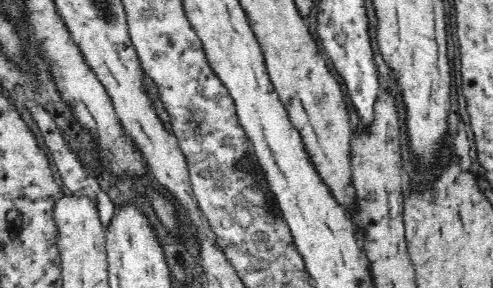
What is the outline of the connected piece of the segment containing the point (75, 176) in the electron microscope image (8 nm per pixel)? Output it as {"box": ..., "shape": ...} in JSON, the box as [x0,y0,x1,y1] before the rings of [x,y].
{"box":[25,98,114,231],"shape":[[[25,98],[25,101],[30,117],[36,123],[36,129],[39,129],[40,135],[44,140],[44,145],[48,147],[48,153],[52,156],[52,163],[56,165],[64,187],[66,187],[68,193],[72,195],[84,196],[94,200],[96,208],[98,208],[97,214],[98,217],[100,217],[100,222],[102,222],[102,226],[104,226],[104,231],[107,231],[107,227],[109,226],[111,219],[114,217],[114,205],[112,204],[112,201],[108,196],[106,196],[106,194],[104,194],[98,181],[94,177],[90,177],[90,174],[82,168],[78,157],[72,152],[72,150],[70,150],[70,148],[68,148],[66,141],[64,141],[64,137],[60,134],[58,125],[56,125],[54,119],[52,119],[52,115],[46,113],[42,107],[38,107],[38,103],[31,102],[27,98]]]}

